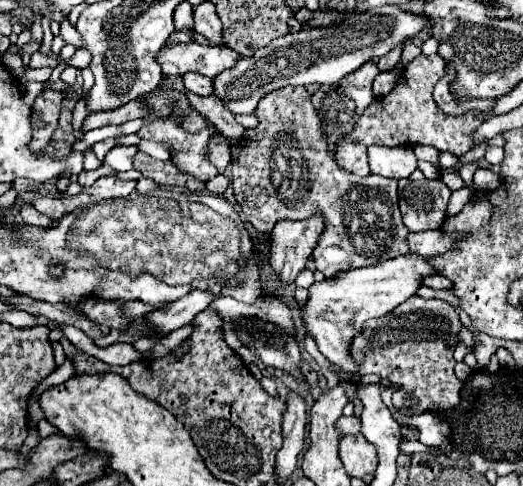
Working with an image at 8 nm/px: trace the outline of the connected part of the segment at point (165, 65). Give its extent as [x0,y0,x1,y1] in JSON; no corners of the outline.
[157,43,239,77]

